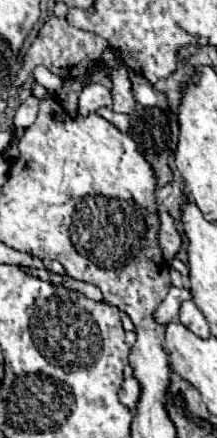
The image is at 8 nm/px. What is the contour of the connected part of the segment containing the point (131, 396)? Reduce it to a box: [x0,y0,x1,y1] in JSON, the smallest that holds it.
[118,378,140,410]

